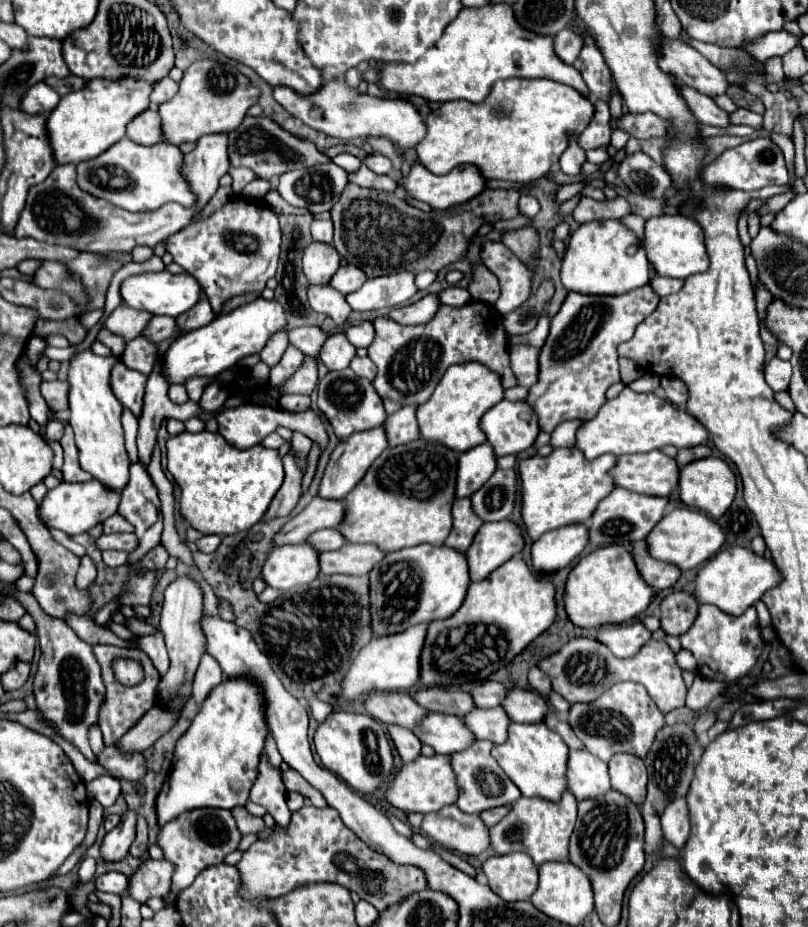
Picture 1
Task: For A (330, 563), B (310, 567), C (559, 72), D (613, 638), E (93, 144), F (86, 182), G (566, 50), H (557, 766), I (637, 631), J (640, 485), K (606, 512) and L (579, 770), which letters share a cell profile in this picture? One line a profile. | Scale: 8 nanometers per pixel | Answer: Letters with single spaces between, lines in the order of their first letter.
A
B
C
D I
E
F
G
H
J
K
L

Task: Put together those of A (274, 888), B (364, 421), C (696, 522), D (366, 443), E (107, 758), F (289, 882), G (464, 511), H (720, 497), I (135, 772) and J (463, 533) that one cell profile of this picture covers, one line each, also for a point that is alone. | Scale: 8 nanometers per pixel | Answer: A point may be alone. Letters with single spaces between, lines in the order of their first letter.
A F
B
C
D
E I
G J
H

